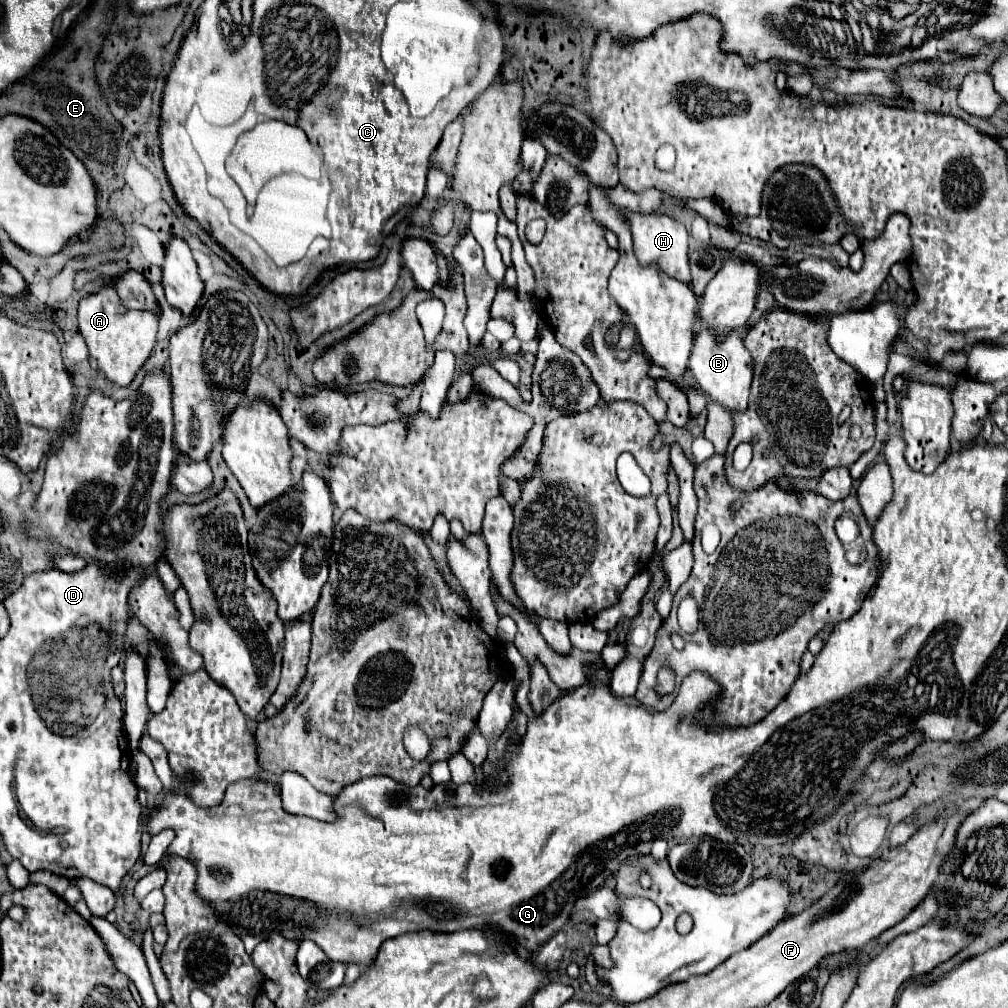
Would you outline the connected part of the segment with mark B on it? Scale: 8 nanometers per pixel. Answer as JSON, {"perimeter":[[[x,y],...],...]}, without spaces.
{"perimeter":[[[701,329],[693,339],[689,369],[697,379],[699,389],[715,403],[723,405],[729,411],[745,411],[749,399],[749,387],[753,379],[753,359],[743,347],[741,331],[727,333],[721,341],[715,339],[713,329]]]}

